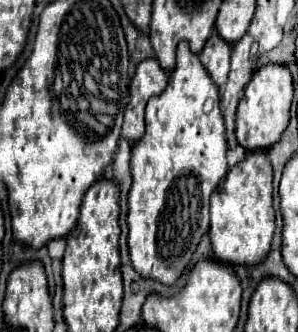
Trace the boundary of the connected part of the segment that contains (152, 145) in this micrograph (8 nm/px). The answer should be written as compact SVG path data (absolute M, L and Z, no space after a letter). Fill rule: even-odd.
M178 43L176 69L168 79L162 95L156 95L146 105L146 133L132 145L132 185L128 191L128 249L132 267L144 279L154 279L164 285L174 285L188 267L200 239L208 233L210 195L222 187L228 173L226 127L220 111L220 93L208 71L202 67L188 43Z

